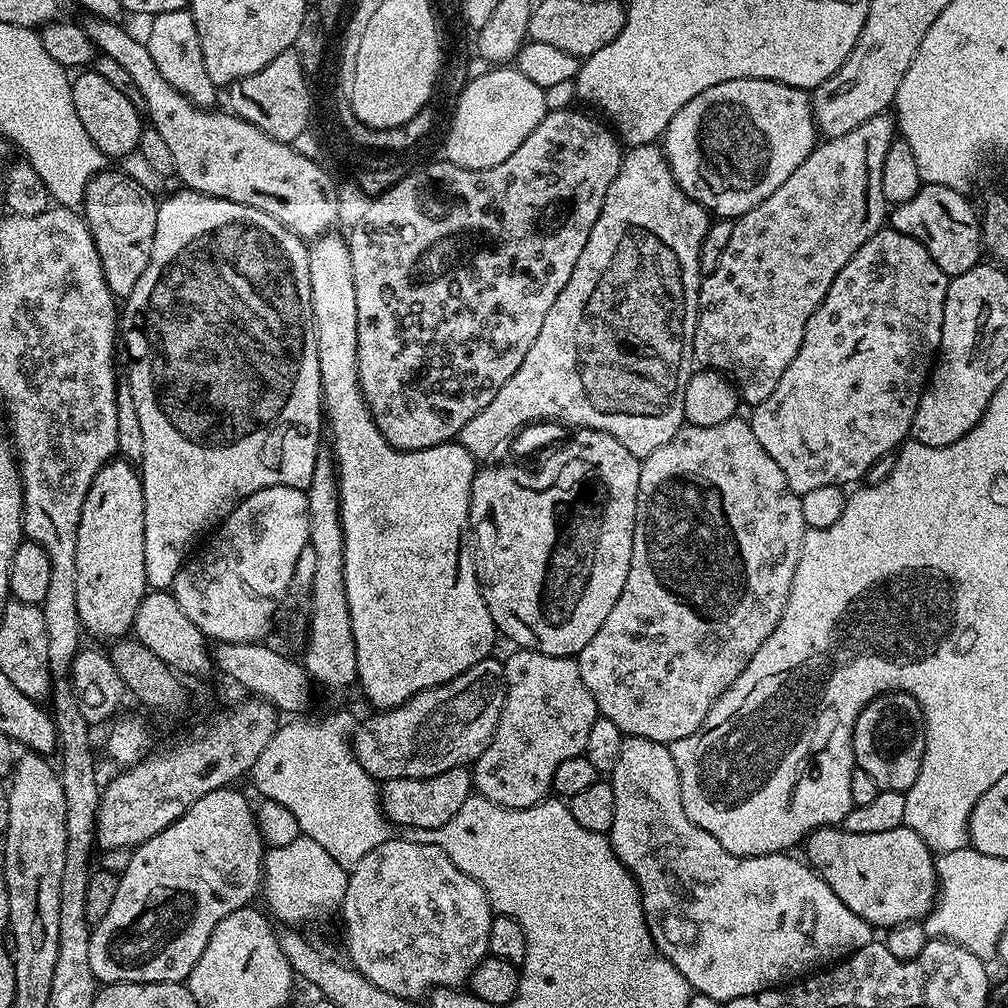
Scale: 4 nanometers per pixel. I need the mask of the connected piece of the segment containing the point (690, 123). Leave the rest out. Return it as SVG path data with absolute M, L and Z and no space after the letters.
M731 80L722 82L718 86L710 86L710 90L702 90L702 94L698 94L698 98L690 98L690 102L686 102L686 106L682 106L682 110L678 110L678 114L674 114L670 126L662 137L664 157L668 159L668 165L680 189L690 199L698 201L701 206L707 208L709 213L720 218L739 218L754 206L758 206L758 202L770 198L770 194L774 194L774 190L778 190L778 186L782 186L782 182L786 182L786 178L790 178L790 174L794 174L794 170L798 170L798 166L811 154L817 143L818 133L816 119L812 113L811 95L805 89L786 86L782 82L773 80Z

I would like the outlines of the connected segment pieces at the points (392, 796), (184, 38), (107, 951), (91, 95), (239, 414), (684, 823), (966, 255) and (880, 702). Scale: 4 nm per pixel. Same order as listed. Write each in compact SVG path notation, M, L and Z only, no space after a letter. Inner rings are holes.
M461 766L442 770L442 774L434 774L426 778L394 778L385 780L379 785L380 808L393 825L401 824L404 830L410 828L437 828L458 810L462 810L462 802L473 795L472 774L467 767Z
M188 8L166 10L151 17L149 24L152 25L148 28L146 43L150 50L150 58L154 58L154 66L161 71L163 78L196 105L213 107L218 86L206 71L206 64L202 58L202 42L198 38L198 26L191 11Z
M235 787L219 788L194 802L166 830L154 834L144 844L137 844L132 856L119 873L118 894L114 894L114 902L110 910L106 910L106 918L99 920L90 932L90 970L101 985L106 984L178 984L187 981L190 970L194 970L194 962L202 958L202 950L206 950L206 942L210 942L210 934L226 914L232 914L239 908L247 908L253 903L255 896L261 895L261 873L266 853L266 843L259 832L259 826L254 819L254 804L247 800Z
M94 70L81 71L77 76L80 77L72 80L74 110L78 110L78 118L82 118L82 126L86 126L86 134L90 134L94 146L98 146L98 150L102 150L108 158L123 158L137 151L142 131L141 109L136 108L130 98L122 94L122 90L110 86L110 82L106 82L106 78L102 78Z
M191 190L179 191L173 196L165 195L165 200L159 201L154 226L154 246L150 246L150 262L146 262L146 270L142 270L138 286L134 286L134 290L123 301L122 315L118 320L123 347L124 344L128 347L128 356L133 360L126 382L132 387L138 423L142 425L144 458L139 461L138 471L140 479L144 481L144 553L148 588L152 590L171 589L178 570L197 547L201 537L211 533L250 494L266 490L266 486L294 486L307 490L310 478L314 478L316 457L322 452L320 367L310 302L310 262L305 237L294 234L278 218L270 218L270 214L254 206Z
M625 736L622 750L618 750L618 762L614 762L614 770L610 773L610 783L614 790L614 822L610 833L612 849L615 850L616 857L623 862L624 867L628 869L628 873L632 875L640 888L644 917L648 922L648 929L657 949L662 950L662 955L683 974L689 986L699 995L709 996L723 1002L749 996L755 992L764 992L767 988L787 985L811 973L817 966L831 965L849 955L853 949L873 943L872 925L858 918L854 910L850 910L846 902L842 902L842 898L834 894L831 886L821 878L820 873L811 864L803 859L795 860L792 854L784 850L771 852L765 856L735 856L730 854L726 846L722 846L722 842L718 842L718 838L714 838L714 834L710 834L701 824L690 822L682 806L682 786L678 782L678 766L674 766L672 749L669 745L659 744L650 738Z
M923 185L910 202L895 205L890 212L890 226L910 238L914 238L938 262L938 266L949 278L970 270L982 260L982 220L972 209L965 193L938 186ZM981 252L981 256L980 256Z
M885 692L869 702L858 714L858 722L854 722L854 734L852 735L852 753L856 759L856 767L866 770L874 782L886 792L907 793L908 788L921 779L920 767L924 761L924 715L918 706L916 699L909 692Z

